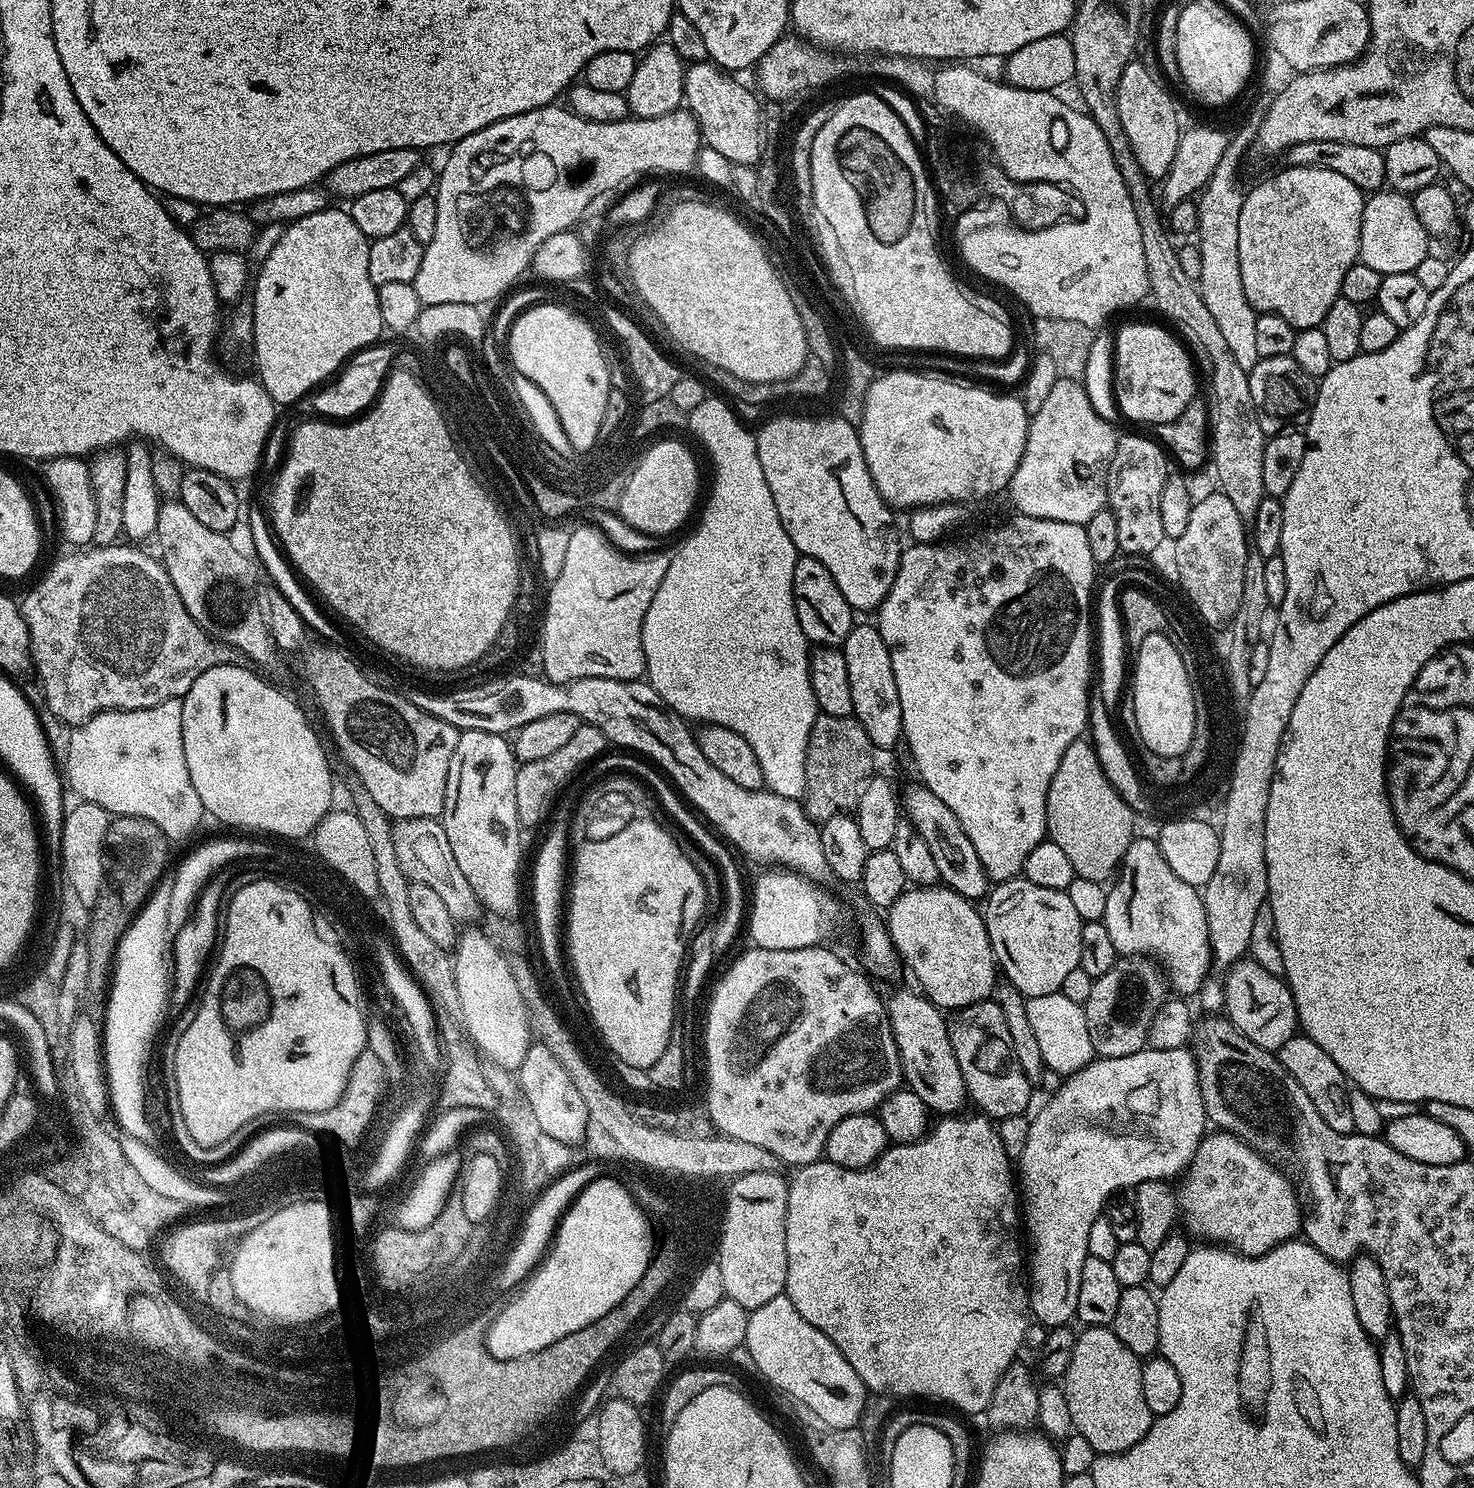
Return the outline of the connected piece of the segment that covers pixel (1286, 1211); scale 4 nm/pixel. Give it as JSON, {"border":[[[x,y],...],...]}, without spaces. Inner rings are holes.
{"border":[[[1212,1130],[1205,1135],[1200,1141],[1196,1158],[1188,1165],[1186,1177],[1188,1176],[1188,1228],[1196,1236],[1205,1236],[1205,1241],[1211,1242],[1216,1246],[1227,1246],[1229,1249],[1238,1250],[1244,1256],[1261,1256],[1266,1254],[1272,1248],[1277,1248],[1280,1244],[1285,1244],[1288,1240],[1293,1239],[1302,1228],[1302,1200],[1294,1187],[1293,1181],[1275,1164],[1259,1156],[1249,1144],[1244,1144],[1238,1137],[1231,1136],[1228,1132]]]}

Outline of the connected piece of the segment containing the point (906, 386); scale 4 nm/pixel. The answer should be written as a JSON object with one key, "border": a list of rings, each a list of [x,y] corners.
{"border":[[[888,372],[877,375],[869,392],[865,394],[865,408],[862,422],[858,427],[862,454],[866,458],[866,466],[874,484],[878,486],[880,497],[893,509],[911,510],[927,508],[929,504],[955,504],[964,500],[984,500],[995,492],[1004,492],[1008,483],[1014,478],[1014,470],[1018,470],[1018,462],[1022,462],[1022,454],[1026,450],[1028,437],[1028,421],[1030,414],[1024,408],[1024,401],[1019,395],[1003,396],[1000,392],[991,392],[988,388],[971,388],[968,384],[959,384],[956,380],[943,380],[940,376],[931,376],[928,372]]]}

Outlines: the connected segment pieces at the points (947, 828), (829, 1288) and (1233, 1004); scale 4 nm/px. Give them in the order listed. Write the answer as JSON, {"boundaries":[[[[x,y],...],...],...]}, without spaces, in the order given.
{"boundaries":[[[[913,782],[905,792],[903,789],[902,812],[914,826],[916,833],[926,842],[930,855],[938,865],[940,880],[970,901],[983,901],[990,891],[988,875],[982,862],[978,862],[978,854],[975,853],[970,838],[966,838],[966,832],[962,830],[962,822],[958,822],[950,806],[946,806],[946,802],[938,798],[938,794],[934,794],[923,784]]],[[[948,1114],[931,1125],[928,1135],[909,1144],[892,1144],[869,1168],[843,1168],[829,1164],[827,1159],[803,1165],[796,1177],[791,1177],[786,1206],[786,1286],[788,1300],[854,1366],[854,1374],[862,1378],[865,1389],[876,1394],[899,1396],[929,1396],[945,1400],[960,1412],[987,1413],[988,1404],[999,1380],[1020,1356],[1030,1323],[1028,1288],[1026,1287],[1026,1256],[1020,1253],[1022,1240],[1022,1212],[1018,1207],[1018,1188],[1014,1183],[1014,1164],[1002,1148],[996,1124],[983,1114],[964,1116]]],[[[1251,958],[1237,960],[1231,968],[1227,969],[1223,977],[1224,1006],[1226,1018],[1254,1046],[1273,1054],[1279,1053],[1283,1044],[1290,1042],[1292,1036],[1297,1035],[1298,1021],[1294,998],[1287,983],[1279,975],[1264,970],[1258,962]]]]}

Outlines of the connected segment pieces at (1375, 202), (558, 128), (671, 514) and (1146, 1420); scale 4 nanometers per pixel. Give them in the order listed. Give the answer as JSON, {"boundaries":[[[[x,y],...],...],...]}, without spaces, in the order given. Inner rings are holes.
{"boundaries":[[[[1381,190],[1371,193],[1365,199],[1364,209],[1362,210],[1362,230],[1360,231],[1359,263],[1378,270],[1381,276],[1414,272],[1418,264],[1430,254],[1428,243],[1430,243],[1428,231],[1422,226],[1411,199],[1405,193]]],[[[550,103],[544,108],[535,108],[526,114],[518,114],[510,118],[502,118],[466,138],[462,138],[456,144],[451,145],[448,161],[438,172],[438,179],[434,189],[436,205],[438,206],[438,223],[434,229],[434,238],[429,244],[424,245],[422,254],[422,266],[418,266],[418,274],[414,281],[416,293],[421,305],[441,304],[442,302],[466,302],[477,306],[485,306],[491,300],[496,300],[520,275],[529,271],[534,254],[546,238],[550,238],[559,232],[573,229],[576,223],[584,216],[584,211],[595,202],[599,196],[612,192],[615,188],[623,189],[624,183],[639,181],[647,177],[647,172],[669,172],[672,176],[680,176],[683,172],[692,172],[696,166],[696,155],[702,147],[700,124],[687,110],[677,110],[670,114],[662,114],[653,120],[641,120],[629,118],[622,122],[590,122],[581,116],[575,116],[567,107],[556,108],[555,103]]],[[[660,440],[634,465],[620,516],[630,522],[630,526],[646,534],[667,538],[687,522],[696,504],[696,495],[700,492],[700,472],[696,469],[696,460],[686,445],[676,440]]],[[[1091,1326],[1085,1327],[1076,1338],[1076,1345],[1072,1348],[1070,1354],[1070,1366],[1066,1366],[1066,1374],[1062,1378],[1062,1387],[1066,1394],[1066,1406],[1070,1406],[1070,1418],[1072,1419],[1072,1426],[1075,1435],[1081,1436],[1090,1447],[1093,1448],[1093,1453],[1101,1456],[1113,1456],[1119,1452],[1125,1452],[1133,1448],[1138,1442],[1142,1442],[1142,1438],[1150,1430],[1152,1421],[1154,1419],[1150,1406],[1146,1406],[1146,1394],[1142,1394],[1142,1370],[1144,1369],[1141,1357],[1136,1356],[1133,1350],[1124,1345],[1119,1338],[1112,1331],[1111,1327],[1105,1326],[1102,1328],[1093,1328]]]]}

